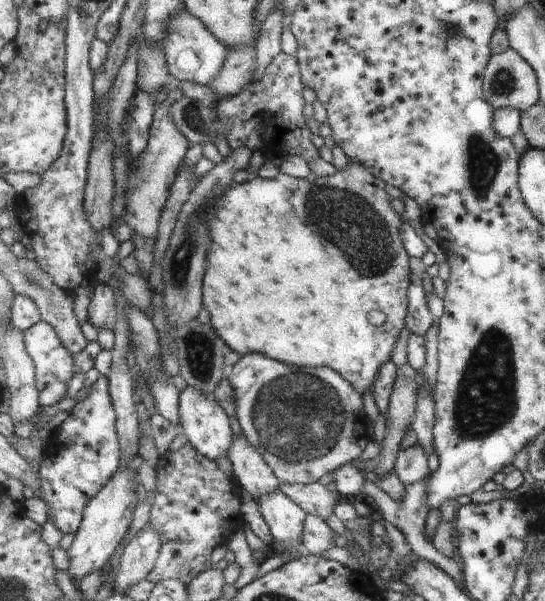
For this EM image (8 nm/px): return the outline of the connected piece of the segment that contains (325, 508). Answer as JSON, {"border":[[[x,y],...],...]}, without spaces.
{"border":[[[280,482],[280,491],[294,500],[308,515],[320,516],[322,520],[332,518],[332,514],[335,514],[334,508],[339,502],[337,500],[338,492],[336,490],[330,492],[320,482],[309,485]]]}

